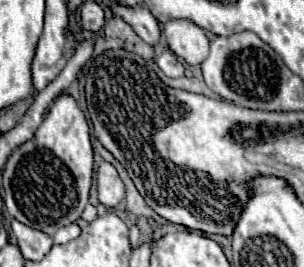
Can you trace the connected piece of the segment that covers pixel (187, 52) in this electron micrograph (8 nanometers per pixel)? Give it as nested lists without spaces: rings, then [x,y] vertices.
[[[169,20],[163,24],[163,34],[171,52],[175,52],[187,64],[199,66],[209,54],[209,38],[205,30],[191,20]]]

